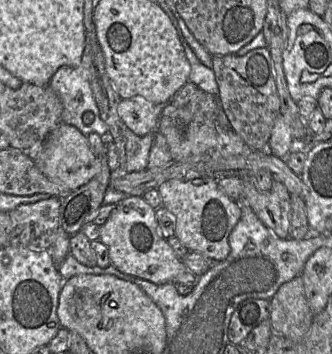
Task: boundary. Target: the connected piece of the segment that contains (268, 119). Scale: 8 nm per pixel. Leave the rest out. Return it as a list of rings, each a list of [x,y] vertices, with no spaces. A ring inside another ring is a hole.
[[[256,48],[244,56],[213,56],[212,69],[219,87],[218,98],[231,128],[252,149],[263,149],[268,144],[276,118],[281,114],[274,63],[269,49]]]

